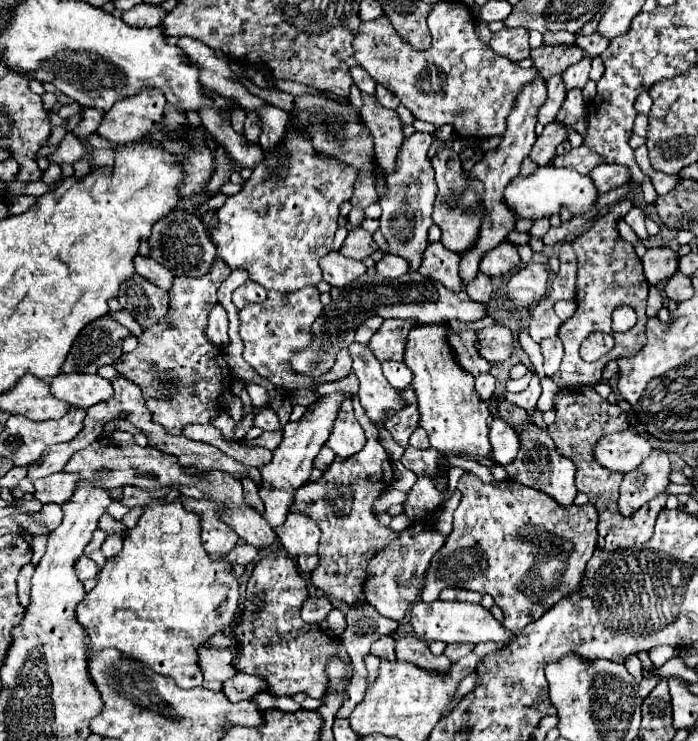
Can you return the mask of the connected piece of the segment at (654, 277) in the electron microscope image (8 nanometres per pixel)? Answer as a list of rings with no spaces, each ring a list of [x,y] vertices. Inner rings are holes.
[[[665,247],[647,249],[645,255],[641,257],[641,263],[643,263],[643,273],[649,285],[659,285],[667,281],[679,269],[679,259],[675,251]]]

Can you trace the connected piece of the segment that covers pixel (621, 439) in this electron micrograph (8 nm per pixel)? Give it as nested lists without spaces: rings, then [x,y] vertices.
[[[631,429],[605,435],[593,449],[595,461],[615,473],[629,473],[651,453],[651,443]]]

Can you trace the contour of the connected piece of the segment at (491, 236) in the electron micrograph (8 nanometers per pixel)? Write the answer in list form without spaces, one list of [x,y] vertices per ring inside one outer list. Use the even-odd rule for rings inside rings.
[[[537,77],[535,83],[529,83],[519,99],[517,99],[517,105],[515,109],[511,111],[511,115],[507,117],[507,131],[503,135],[503,141],[499,143],[497,149],[493,151],[487,151],[485,157],[481,161],[475,163],[475,167],[471,169],[471,175],[477,177],[481,183],[483,183],[483,195],[481,195],[481,201],[483,201],[483,209],[485,209],[485,219],[481,223],[481,229],[479,229],[479,239],[477,243],[467,249],[467,251],[461,251],[461,265],[459,265],[459,277],[463,279],[463,283],[469,283],[475,279],[475,275],[479,273],[479,261],[481,257],[485,255],[485,251],[497,247],[501,241],[505,241],[507,233],[515,229],[515,213],[511,211],[511,207],[507,207],[505,203],[505,187],[511,183],[511,179],[515,179],[519,175],[519,167],[523,163],[523,159],[531,153],[531,147],[537,139],[535,135],[535,111],[539,109],[539,103],[543,103],[543,95],[547,95],[547,89],[545,89],[545,81],[543,77]]]

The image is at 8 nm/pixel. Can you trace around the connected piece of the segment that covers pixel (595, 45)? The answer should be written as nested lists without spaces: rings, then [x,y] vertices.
[[[593,33],[593,35],[579,35],[577,37],[577,45],[583,51],[583,57],[595,59],[595,57],[599,57],[607,49],[609,41],[601,39],[599,33]]]

